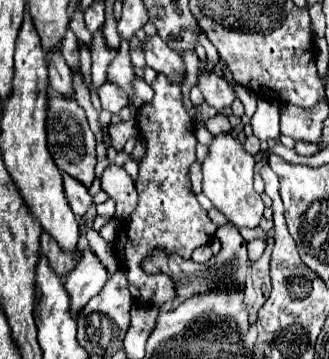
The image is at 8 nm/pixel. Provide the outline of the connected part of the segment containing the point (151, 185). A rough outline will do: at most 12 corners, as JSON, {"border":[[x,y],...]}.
{"border":[[164,75],[140,107],[138,205],[116,241],[128,289],[162,307],[170,275],[142,247],[190,259],[212,223],[190,185],[194,123]]}

